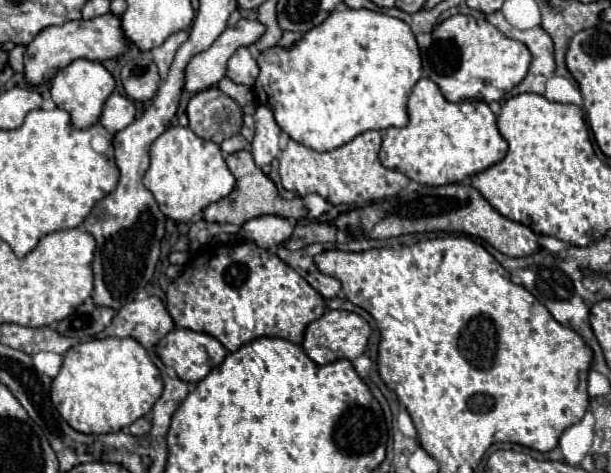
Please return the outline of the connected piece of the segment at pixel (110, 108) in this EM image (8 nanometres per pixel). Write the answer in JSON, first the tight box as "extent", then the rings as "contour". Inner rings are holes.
{"extent":[100,92,136,134],"contour":[[[112,92],[110,98],[104,104],[104,110],[102,110],[102,116],[100,116],[100,124],[110,134],[116,134],[116,132],[124,130],[134,120],[134,116],[136,116],[134,102],[128,96]]]}

